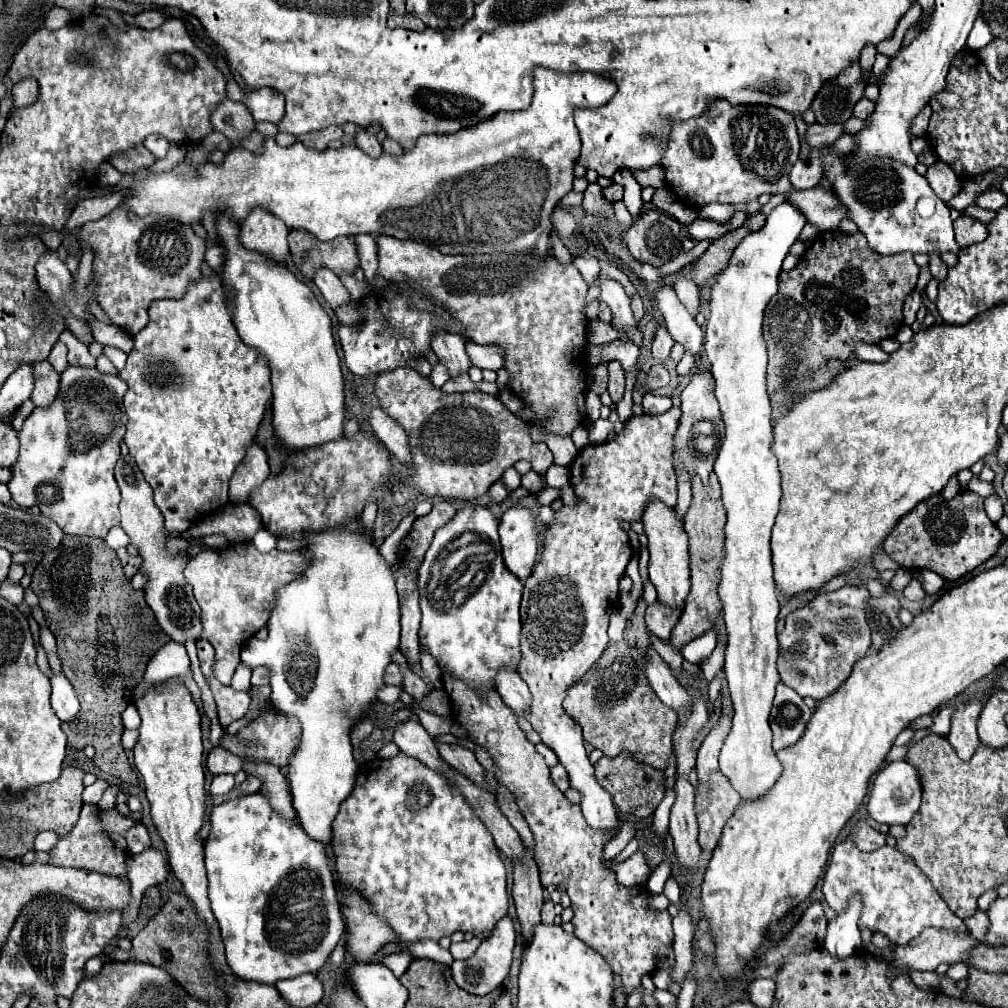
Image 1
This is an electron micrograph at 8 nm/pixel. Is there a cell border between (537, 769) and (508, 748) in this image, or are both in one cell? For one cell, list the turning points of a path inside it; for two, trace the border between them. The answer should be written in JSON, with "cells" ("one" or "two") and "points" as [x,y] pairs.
{"cells":"one","points":[[526,754]]}

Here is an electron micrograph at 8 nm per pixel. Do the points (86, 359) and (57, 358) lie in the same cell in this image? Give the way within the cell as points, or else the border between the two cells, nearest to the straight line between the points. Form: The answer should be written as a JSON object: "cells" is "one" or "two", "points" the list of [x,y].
{"cells":"two","points":[[59,340],[63,341],[67,346],[67,359],[69,364]]}

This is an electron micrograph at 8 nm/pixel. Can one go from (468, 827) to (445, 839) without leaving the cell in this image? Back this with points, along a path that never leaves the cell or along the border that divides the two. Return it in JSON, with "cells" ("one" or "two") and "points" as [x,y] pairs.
{"cells":"one","points":[[455,827]]}

